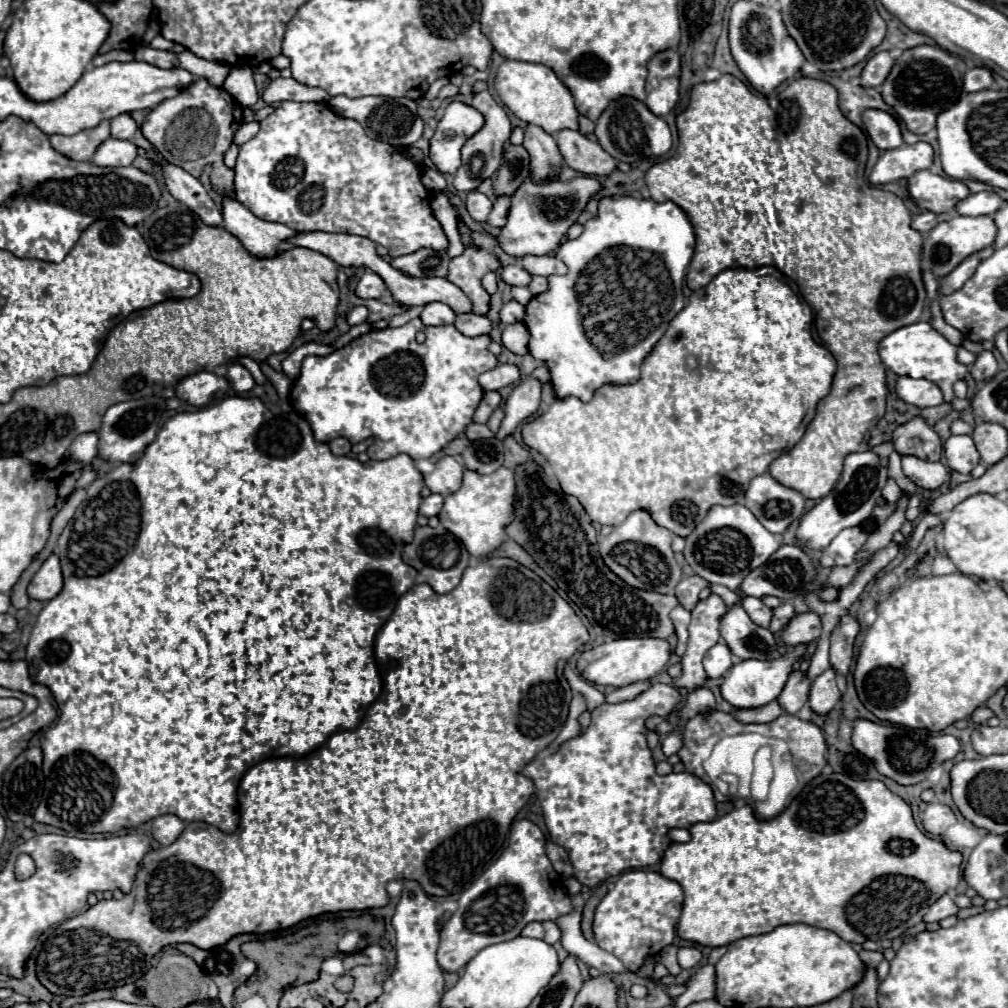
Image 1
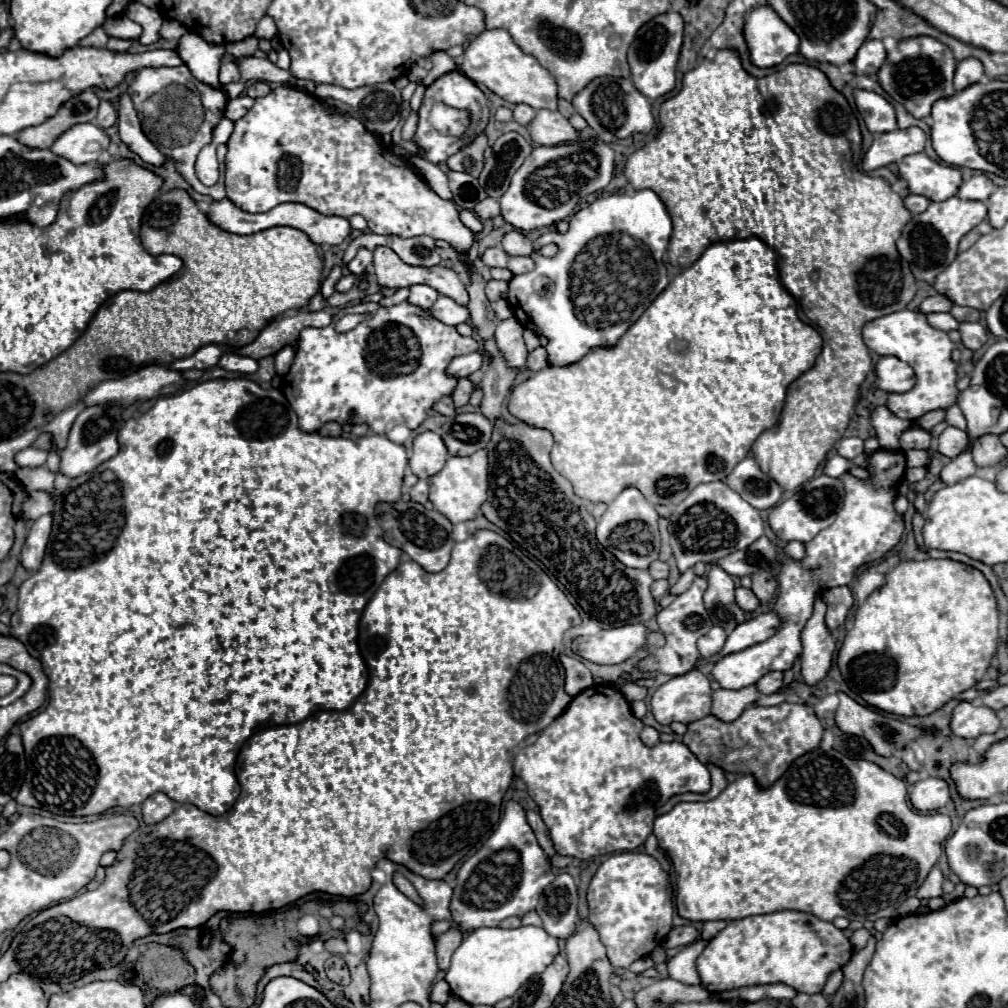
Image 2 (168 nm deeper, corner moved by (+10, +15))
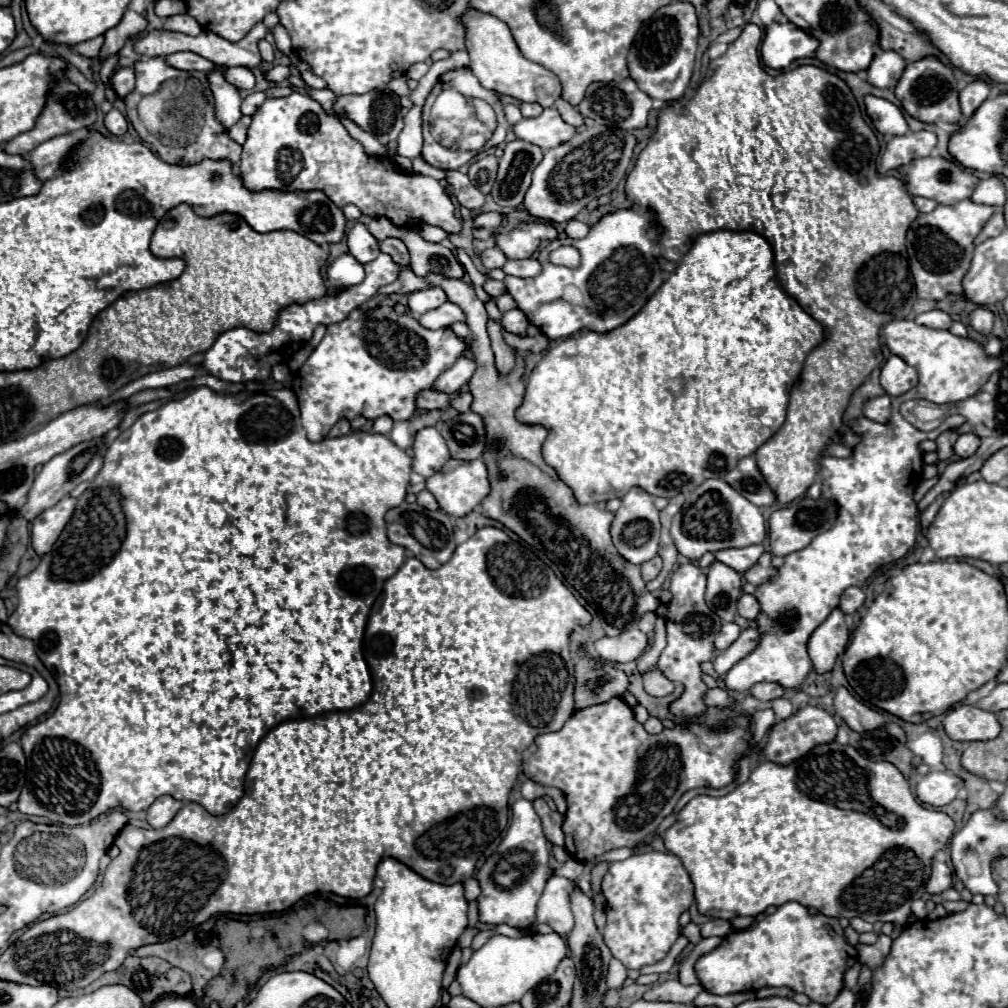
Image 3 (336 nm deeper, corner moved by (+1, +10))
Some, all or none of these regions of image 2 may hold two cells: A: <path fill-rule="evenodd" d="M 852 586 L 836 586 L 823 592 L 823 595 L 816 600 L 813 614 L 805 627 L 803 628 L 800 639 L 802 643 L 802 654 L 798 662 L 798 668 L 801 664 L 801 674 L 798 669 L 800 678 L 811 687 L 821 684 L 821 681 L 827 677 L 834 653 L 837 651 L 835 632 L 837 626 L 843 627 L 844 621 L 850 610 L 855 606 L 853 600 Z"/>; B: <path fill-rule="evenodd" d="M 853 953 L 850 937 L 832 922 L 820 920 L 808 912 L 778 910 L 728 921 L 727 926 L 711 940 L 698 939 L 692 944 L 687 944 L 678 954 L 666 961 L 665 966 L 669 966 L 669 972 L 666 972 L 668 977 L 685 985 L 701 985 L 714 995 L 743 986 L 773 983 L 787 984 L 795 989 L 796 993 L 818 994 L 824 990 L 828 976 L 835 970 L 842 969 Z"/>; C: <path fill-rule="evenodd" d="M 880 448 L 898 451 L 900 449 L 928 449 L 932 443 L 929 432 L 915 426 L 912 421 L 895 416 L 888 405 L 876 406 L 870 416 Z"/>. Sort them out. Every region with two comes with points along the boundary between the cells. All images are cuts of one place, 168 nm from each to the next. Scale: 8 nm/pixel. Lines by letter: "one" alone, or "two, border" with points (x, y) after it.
A: two, border (821, 597), (826, 606), (824, 621), (827, 627), (834, 632)
B: two, border (707, 941), (695, 960), (695, 969), (699, 976), (700, 984)
C: two, border (914, 425), (909, 426), (898, 437), (900, 448)

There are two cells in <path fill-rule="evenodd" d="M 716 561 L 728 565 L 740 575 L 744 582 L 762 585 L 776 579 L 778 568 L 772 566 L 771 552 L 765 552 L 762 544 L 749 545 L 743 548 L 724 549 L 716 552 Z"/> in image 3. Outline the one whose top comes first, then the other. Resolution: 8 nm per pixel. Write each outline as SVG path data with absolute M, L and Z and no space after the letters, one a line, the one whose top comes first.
M762 544L749 545L743 548L724 549L723 552L716 552L716 561L728 565L737 573L744 576L748 569L759 564L760 557L764 554Z
M764 552L759 559L759 564L754 565L748 569L748 572L744 573L744 582L757 586L776 579L778 568L772 566L772 559L771 552Z

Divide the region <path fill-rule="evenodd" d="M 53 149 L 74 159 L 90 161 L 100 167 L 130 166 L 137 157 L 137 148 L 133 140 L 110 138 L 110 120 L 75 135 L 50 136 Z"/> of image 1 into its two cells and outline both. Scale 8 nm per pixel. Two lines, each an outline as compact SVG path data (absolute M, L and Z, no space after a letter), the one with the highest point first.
M102 120L97 127L85 129L75 135L51 135L50 143L53 149L74 161L90 161L106 139L110 139L110 120Z
M106 139L90 162L100 167L130 166L137 157L137 148L133 140Z

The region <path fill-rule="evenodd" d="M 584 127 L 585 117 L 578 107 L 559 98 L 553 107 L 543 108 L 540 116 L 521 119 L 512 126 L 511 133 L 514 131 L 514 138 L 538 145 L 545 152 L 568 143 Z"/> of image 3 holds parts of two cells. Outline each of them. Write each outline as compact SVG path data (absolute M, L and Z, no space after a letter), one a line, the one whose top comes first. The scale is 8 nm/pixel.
M561 98L557 99L553 106L560 112L564 122L570 124L571 127L578 130L585 127L585 117L580 113L577 106L569 105L568 101Z
M555 107L543 108L540 116L532 119L521 119L516 125L512 126L513 137L523 139L534 145L538 145L545 152L568 143L574 138L577 128L565 123L560 112Z

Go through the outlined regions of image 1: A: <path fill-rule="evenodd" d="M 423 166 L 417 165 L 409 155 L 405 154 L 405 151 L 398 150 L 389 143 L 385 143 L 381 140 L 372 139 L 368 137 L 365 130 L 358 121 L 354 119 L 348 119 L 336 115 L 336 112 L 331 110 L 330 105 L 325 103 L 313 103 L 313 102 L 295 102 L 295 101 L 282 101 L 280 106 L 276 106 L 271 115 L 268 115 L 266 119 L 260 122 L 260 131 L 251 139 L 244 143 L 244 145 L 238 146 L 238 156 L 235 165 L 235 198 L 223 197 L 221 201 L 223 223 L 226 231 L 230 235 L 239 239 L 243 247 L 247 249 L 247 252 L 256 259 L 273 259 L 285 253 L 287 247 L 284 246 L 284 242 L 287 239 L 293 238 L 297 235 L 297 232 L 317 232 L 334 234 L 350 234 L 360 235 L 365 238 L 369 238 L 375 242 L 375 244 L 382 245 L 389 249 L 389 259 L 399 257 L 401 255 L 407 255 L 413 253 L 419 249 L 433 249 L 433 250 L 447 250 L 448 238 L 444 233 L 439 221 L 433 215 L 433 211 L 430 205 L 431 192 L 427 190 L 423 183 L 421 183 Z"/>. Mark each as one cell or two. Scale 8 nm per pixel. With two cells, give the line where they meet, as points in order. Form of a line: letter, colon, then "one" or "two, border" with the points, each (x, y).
A: two, border (234, 198), (260, 218), (282, 222), (297, 231)

